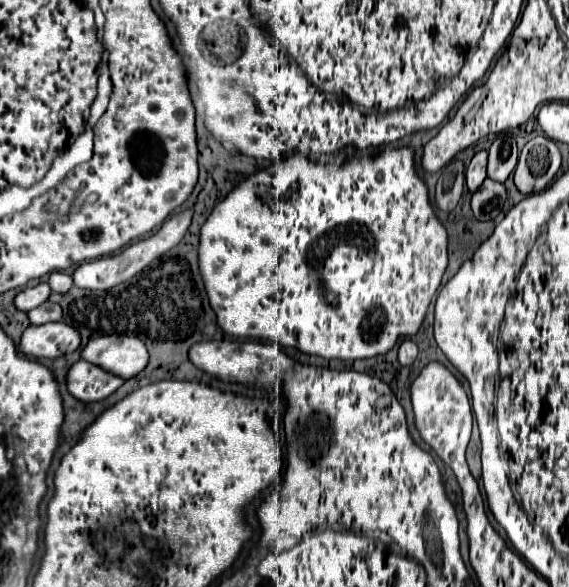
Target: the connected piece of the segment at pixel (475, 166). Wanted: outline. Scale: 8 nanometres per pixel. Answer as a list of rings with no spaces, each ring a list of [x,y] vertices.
[[[479,151],[475,153],[475,157],[467,167],[467,189],[471,193],[475,193],[487,177],[487,157],[489,157],[487,151]]]

